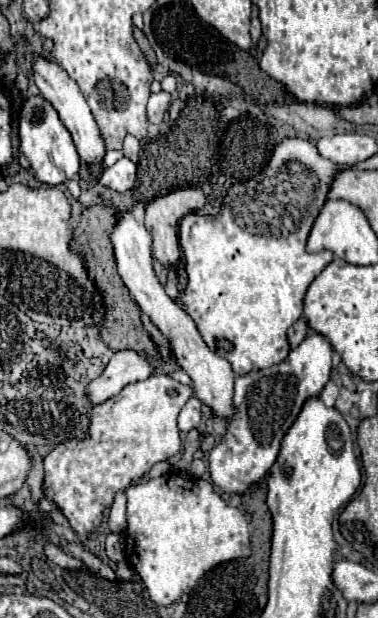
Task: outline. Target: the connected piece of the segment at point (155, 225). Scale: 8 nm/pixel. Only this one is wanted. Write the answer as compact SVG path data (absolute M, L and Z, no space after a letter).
M200 188L176 190L156 198L146 206L146 228L154 238L154 258L168 268L178 268L178 222L204 206L206 198Z

